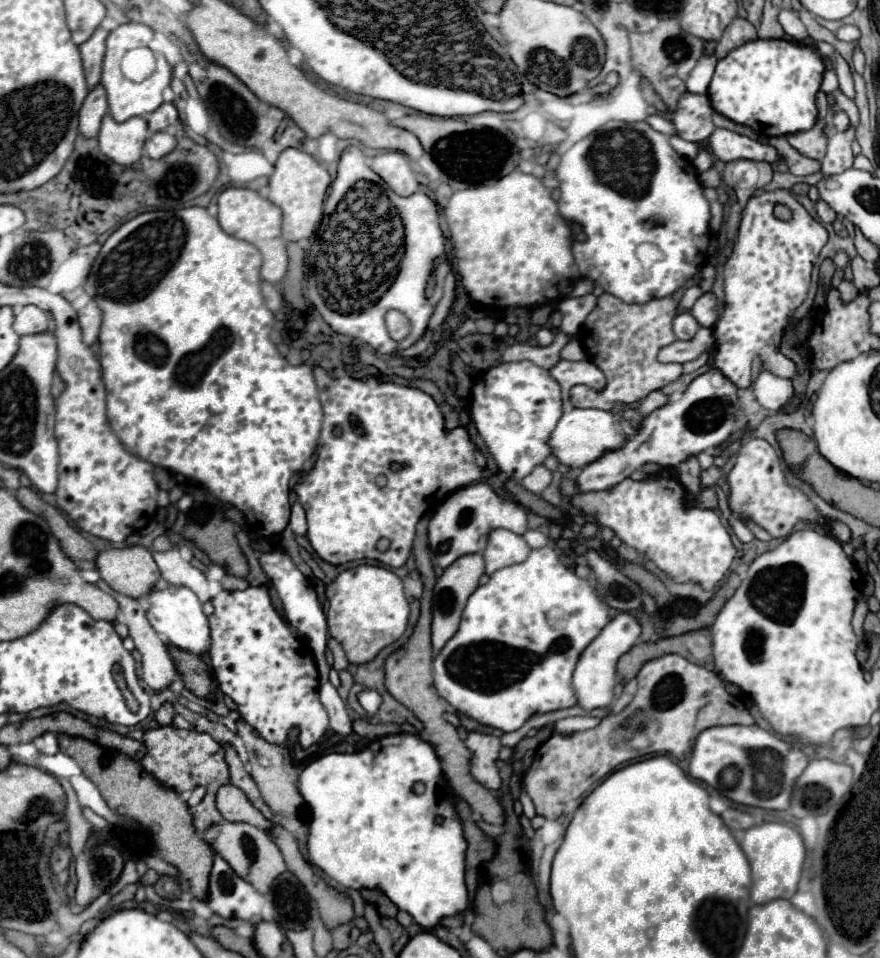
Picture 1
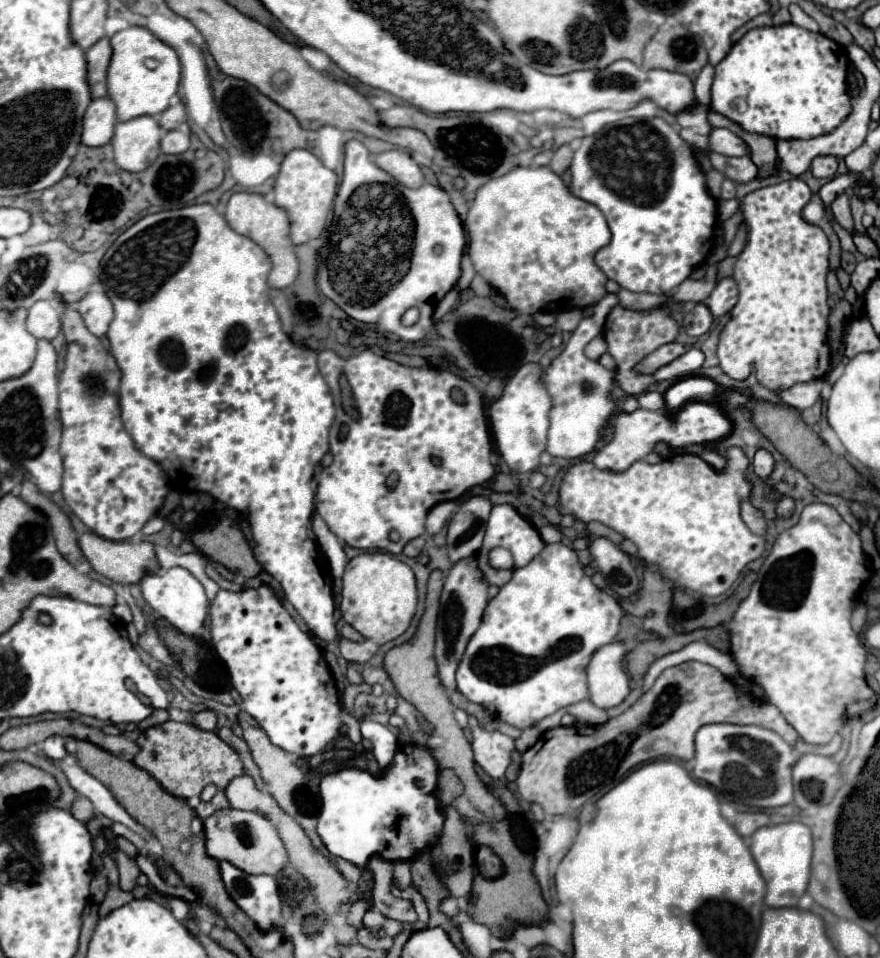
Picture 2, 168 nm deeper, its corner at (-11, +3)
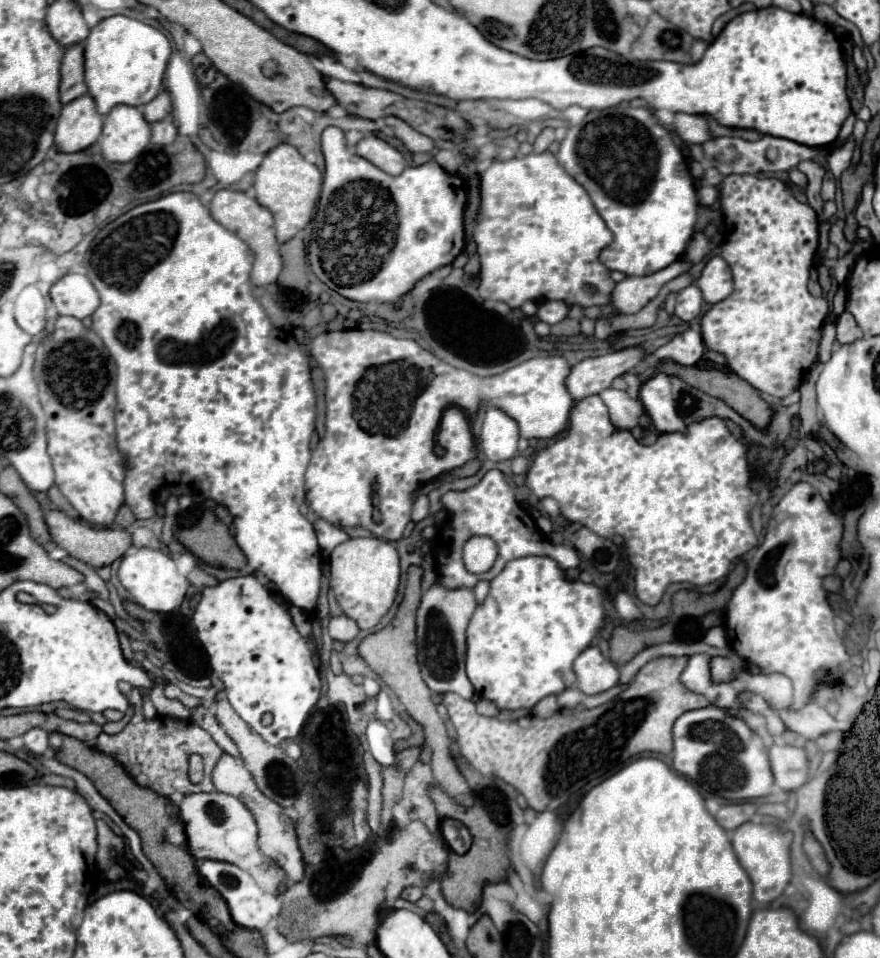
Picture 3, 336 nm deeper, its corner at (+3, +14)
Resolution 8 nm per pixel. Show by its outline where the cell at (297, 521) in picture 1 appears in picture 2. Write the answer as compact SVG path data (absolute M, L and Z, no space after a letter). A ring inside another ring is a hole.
M314 515L314 519L312 519L312 531L314 531L314 535L320 543L320 549L326 557L328 565L330 565L332 577L340 579L342 573L344 573L344 567L348 563L348 557L346 557L346 551L344 551L344 541L340 541L318 515Z

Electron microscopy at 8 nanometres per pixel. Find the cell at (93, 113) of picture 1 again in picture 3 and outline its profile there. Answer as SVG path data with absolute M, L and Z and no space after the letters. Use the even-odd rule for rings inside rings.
M80 96L62 108L56 128L56 146L62 152L78 152L96 142L102 132L102 116L92 96Z

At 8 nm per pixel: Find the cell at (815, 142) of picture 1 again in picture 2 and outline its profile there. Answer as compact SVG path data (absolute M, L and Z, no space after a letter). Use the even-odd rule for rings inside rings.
M816 157L816 161L812 161L812 175L816 179L832 179L836 175L838 169L838 161L834 157Z

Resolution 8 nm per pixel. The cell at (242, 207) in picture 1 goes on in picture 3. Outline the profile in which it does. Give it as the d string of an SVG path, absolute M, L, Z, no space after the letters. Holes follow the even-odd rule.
M218 190L210 202L210 214L216 222L220 222L224 228L230 232L238 234L254 252L254 268L252 268L252 284L254 286L266 286L276 282L280 270L282 270L282 258L280 258L280 244L274 236L274 218L270 210L258 204L256 198L248 196L246 192L236 192L236 190Z

